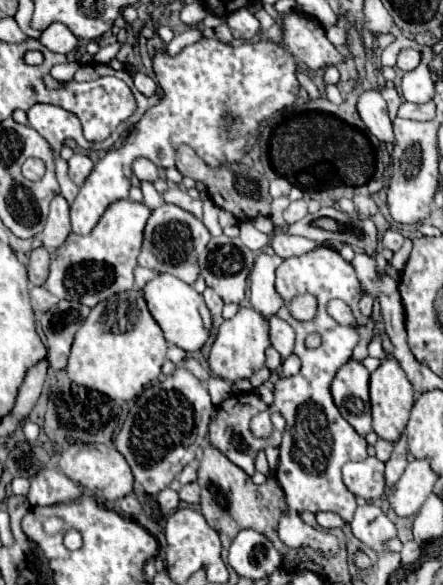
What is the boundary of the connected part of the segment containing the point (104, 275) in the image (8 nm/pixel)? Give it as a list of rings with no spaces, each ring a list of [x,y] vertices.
[[[132,200],[110,204],[110,210],[102,214],[100,222],[88,236],[70,234],[66,242],[52,252],[50,276],[44,288],[58,298],[82,302],[90,308],[112,298],[114,294],[134,288],[132,270],[138,264],[136,258],[140,254],[142,232],[148,216],[150,210],[144,204],[136,204]]]

